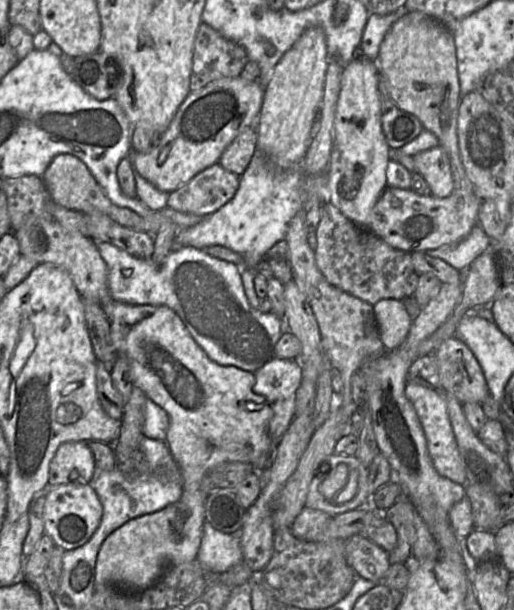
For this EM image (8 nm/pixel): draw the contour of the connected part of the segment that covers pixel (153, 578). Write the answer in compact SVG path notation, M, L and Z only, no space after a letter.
M110 300L101 307L110 322L110 336L117 357L125 356L130 364L133 386L139 387L148 399L169 415L166 443L182 477L182 495L178 501L126 522L104 540L98 553L95 585L123 584L145 590L160 579L163 563L180 564L197 559L206 520L206 494L201 489L205 474L225 462L270 464L269 423L273 410L265 397L253 391L255 374L212 361L171 308L164 305L131 305L117 300Z

